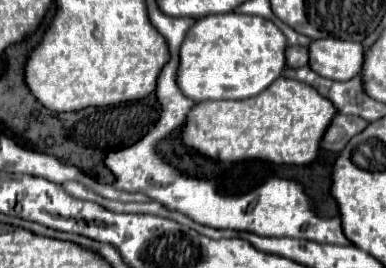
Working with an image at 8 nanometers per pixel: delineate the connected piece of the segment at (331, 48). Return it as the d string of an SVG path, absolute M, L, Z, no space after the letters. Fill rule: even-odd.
M326 38L310 44L310 68L330 80L352 80L364 64L364 46L358 42Z

